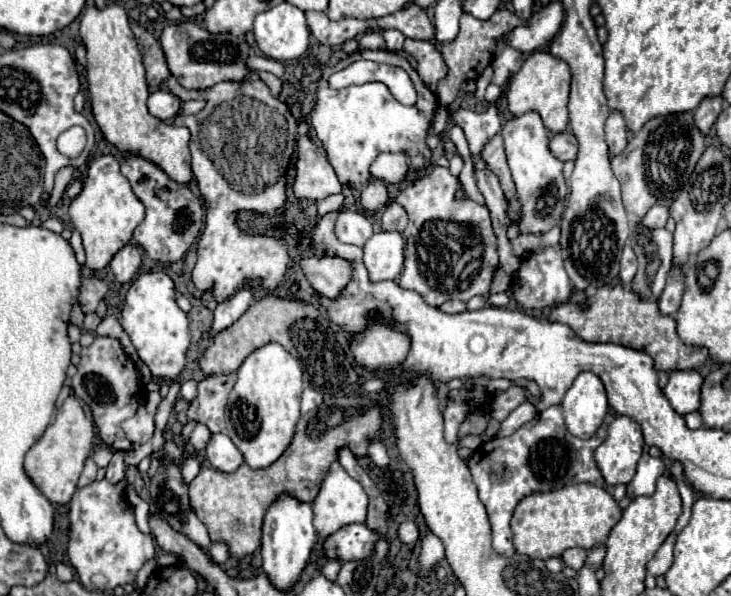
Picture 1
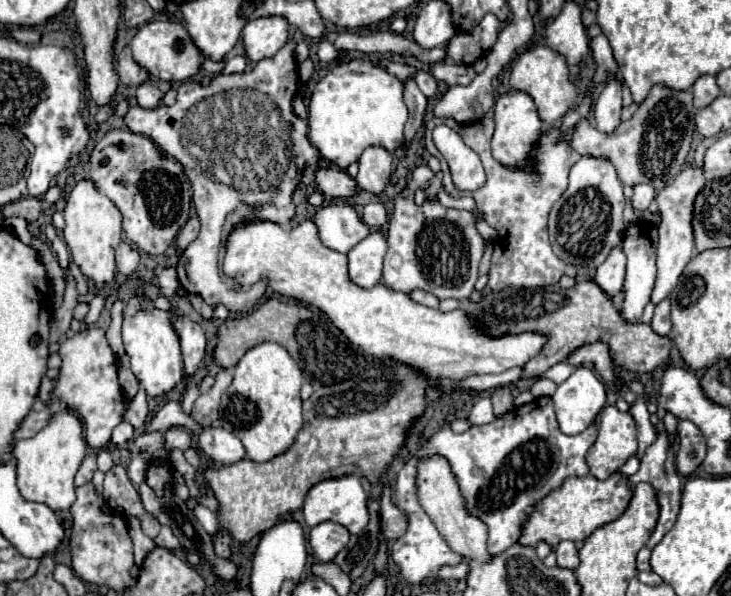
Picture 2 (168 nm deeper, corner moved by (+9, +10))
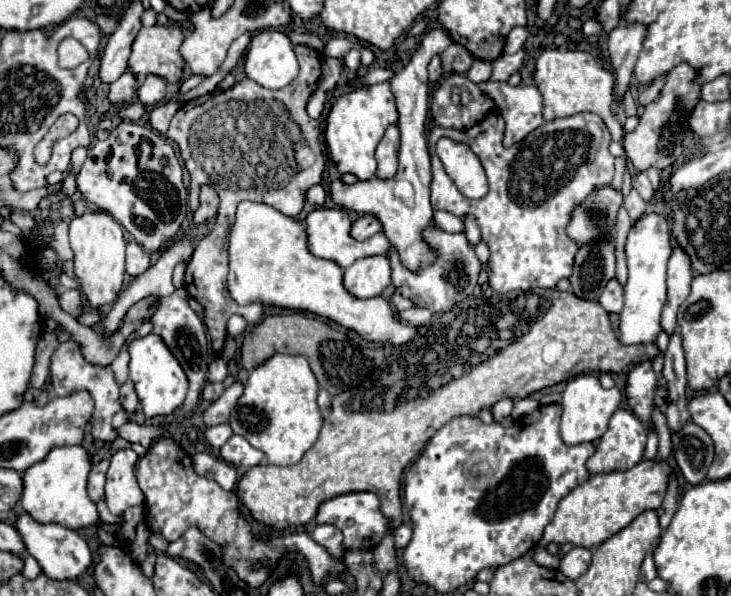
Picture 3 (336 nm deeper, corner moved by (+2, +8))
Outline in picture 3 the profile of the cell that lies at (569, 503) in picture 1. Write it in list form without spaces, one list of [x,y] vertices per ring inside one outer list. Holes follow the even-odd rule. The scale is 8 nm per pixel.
[[[642,460],[626,472],[592,476],[580,488],[574,488],[566,498],[562,498],[562,502],[558,504],[556,516],[546,526],[538,546],[544,548],[550,542],[560,546],[566,542],[572,542],[574,546],[582,546],[582,548],[600,546],[604,540],[608,540],[610,536],[620,532],[624,526],[628,526],[644,510],[660,508],[668,488],[670,472],[672,468],[666,462]]]

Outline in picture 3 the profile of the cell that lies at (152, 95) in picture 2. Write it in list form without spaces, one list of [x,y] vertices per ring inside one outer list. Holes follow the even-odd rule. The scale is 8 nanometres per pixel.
[[[146,76],[146,80],[142,82],[142,86],[138,88],[138,100],[146,106],[146,108],[154,108],[156,104],[160,104],[164,100],[166,94],[166,82],[160,76]]]

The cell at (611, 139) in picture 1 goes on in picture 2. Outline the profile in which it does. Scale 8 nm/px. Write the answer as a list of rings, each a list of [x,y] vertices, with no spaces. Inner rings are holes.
[[[607,80],[599,98],[595,100],[593,106],[595,112],[595,122],[597,122],[597,130],[601,132],[613,132],[621,120],[621,82],[619,80]]]

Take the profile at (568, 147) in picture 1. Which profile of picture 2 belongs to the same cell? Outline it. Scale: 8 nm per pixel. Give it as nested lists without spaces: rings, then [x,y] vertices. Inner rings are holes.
[[[653,86],[645,102],[639,104],[631,120],[621,122],[613,134],[601,134],[595,130],[587,118],[583,118],[573,134],[573,148],[579,154],[607,156],[617,168],[619,180],[623,186],[635,186],[639,182],[651,184],[655,190],[661,190],[673,176],[679,174],[693,140],[693,94],[673,90],[667,86]]]

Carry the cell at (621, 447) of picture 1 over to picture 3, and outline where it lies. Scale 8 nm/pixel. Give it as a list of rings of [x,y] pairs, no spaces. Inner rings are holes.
[[[626,408],[612,414],[606,434],[598,440],[594,456],[588,460],[586,468],[590,474],[624,472],[642,460],[646,446],[646,430],[640,420]]]

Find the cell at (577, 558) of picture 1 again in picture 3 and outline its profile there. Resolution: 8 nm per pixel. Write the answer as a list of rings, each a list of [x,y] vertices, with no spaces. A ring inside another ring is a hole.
[[[572,548],[568,554],[562,556],[562,562],[560,562],[560,572],[570,578],[570,580],[576,580],[578,576],[582,576],[588,566],[590,566],[590,558],[592,558],[592,552],[588,548]]]

